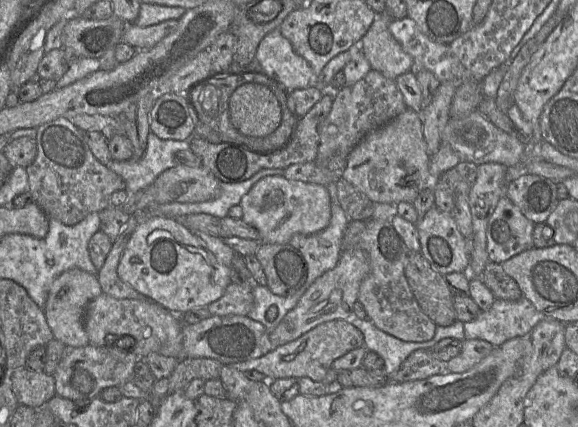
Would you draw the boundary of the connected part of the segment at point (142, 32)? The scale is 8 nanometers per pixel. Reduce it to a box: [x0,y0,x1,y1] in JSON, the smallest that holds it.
[122,20,177,50]

